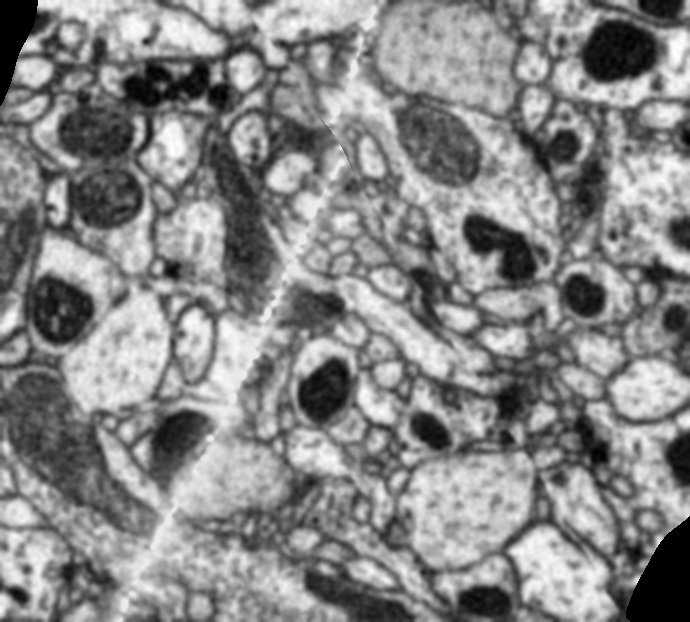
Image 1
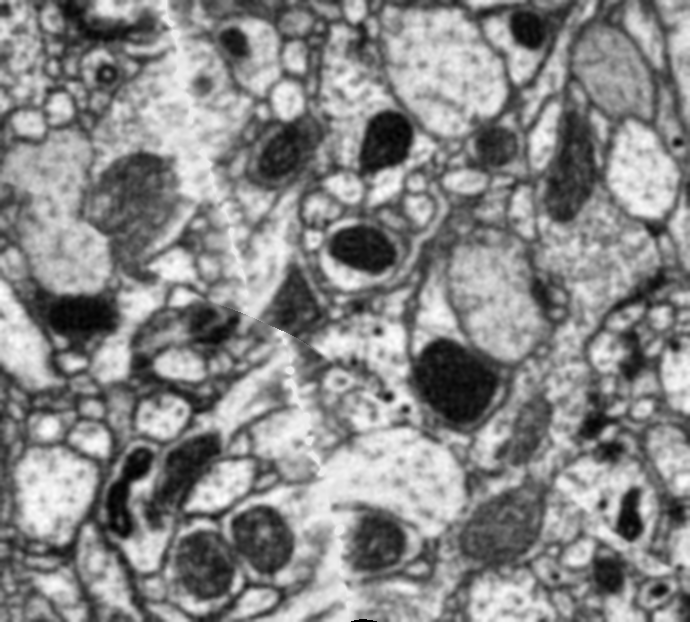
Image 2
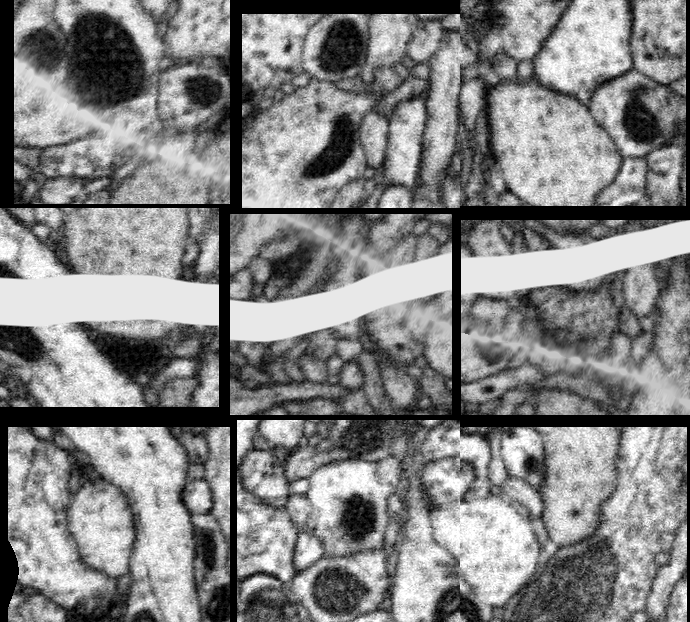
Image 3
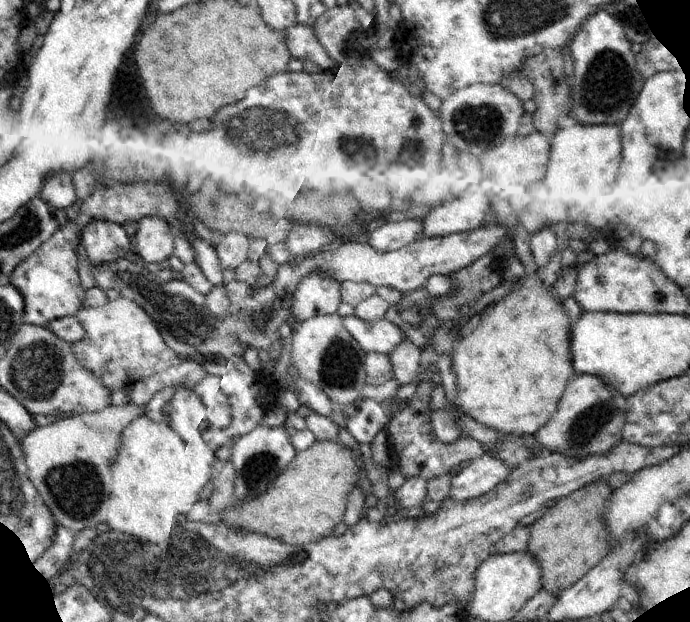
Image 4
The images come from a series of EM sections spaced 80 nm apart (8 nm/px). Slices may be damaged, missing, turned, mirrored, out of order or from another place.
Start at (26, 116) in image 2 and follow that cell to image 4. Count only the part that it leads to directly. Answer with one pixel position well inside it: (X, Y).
(277, 11)

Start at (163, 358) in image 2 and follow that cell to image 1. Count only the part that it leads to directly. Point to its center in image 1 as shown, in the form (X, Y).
(286, 174)

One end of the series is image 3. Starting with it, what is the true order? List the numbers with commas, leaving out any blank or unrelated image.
3, 4, 1, 2

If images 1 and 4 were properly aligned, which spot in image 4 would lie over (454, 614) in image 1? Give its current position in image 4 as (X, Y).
(581, 445)

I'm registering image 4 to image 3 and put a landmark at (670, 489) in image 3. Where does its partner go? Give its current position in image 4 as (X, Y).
(310, 596)

